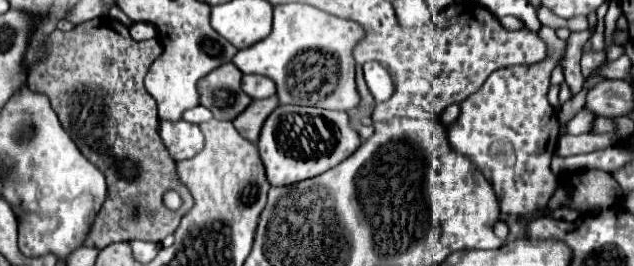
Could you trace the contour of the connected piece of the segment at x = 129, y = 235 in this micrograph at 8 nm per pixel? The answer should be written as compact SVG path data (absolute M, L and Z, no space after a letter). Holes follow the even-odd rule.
M101 17L93 21L85 21L77 25L73 31L55 31L51 37L51 61L43 61L31 77L27 77L27 85L33 93L43 93L49 97L51 107L55 109L61 125L69 131L71 139L77 141L81 153L105 175L107 179L107 199L95 225L85 241L87 247L107 247L119 241L153 241L161 243L167 235L171 235L181 217L193 207L193 197L189 189L179 181L175 159L169 155L167 147L159 137L159 115L157 103L147 93L143 79L151 67L151 63L163 53L157 39L135 41L129 35L129 29L115 21L113 17ZM175 189L183 197L183 207L179 211L169 211L163 205L163 193Z

